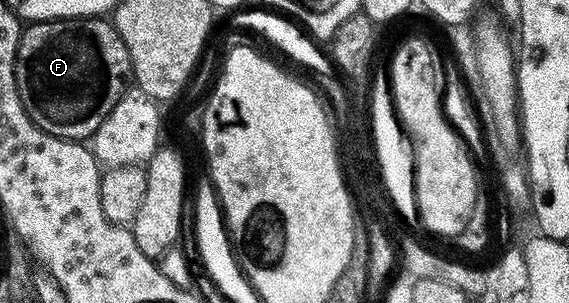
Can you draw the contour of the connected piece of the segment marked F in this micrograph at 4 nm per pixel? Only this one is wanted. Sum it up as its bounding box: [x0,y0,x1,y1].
[16,16,132,141]

